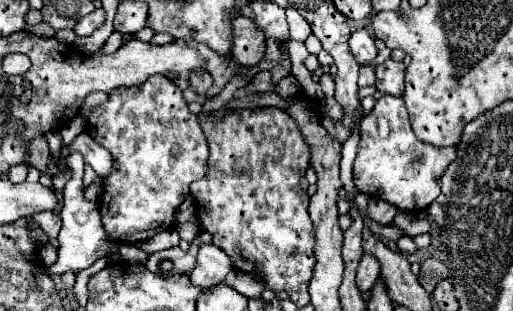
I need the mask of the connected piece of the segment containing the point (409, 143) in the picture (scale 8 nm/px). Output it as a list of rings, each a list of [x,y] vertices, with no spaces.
[[[382,95],[374,109],[362,117],[362,139],[354,159],[354,183],[360,193],[378,197],[400,211],[418,213],[438,197],[438,175],[454,159],[454,147],[434,147],[422,143],[408,121],[406,105],[400,97]]]

